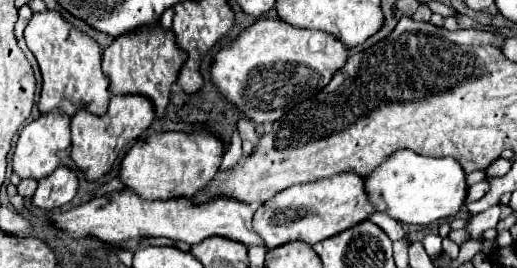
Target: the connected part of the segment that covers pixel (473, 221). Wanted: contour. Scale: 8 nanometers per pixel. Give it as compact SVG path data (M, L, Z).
M495 205L495 207L491 207L491 209L487 209L487 211L471 217L469 219L469 227L467 227L467 231L471 233L471 239L481 239L481 233L485 229L497 227L499 213L501 213L501 209L499 209L499 205Z

